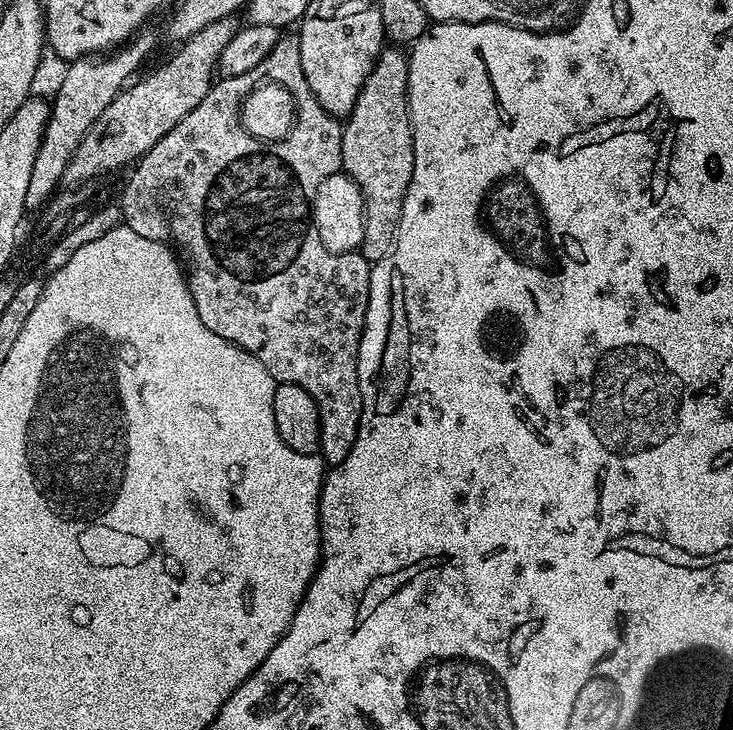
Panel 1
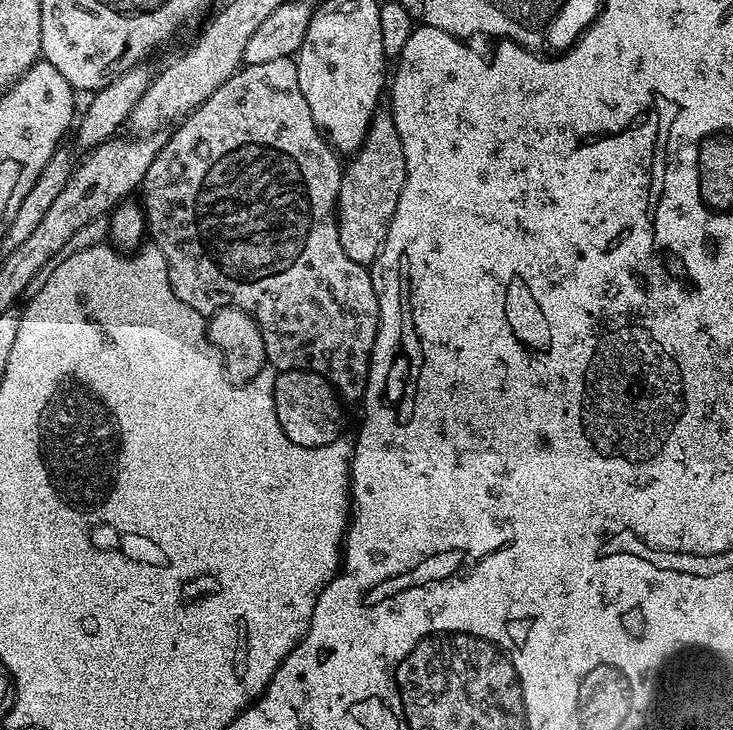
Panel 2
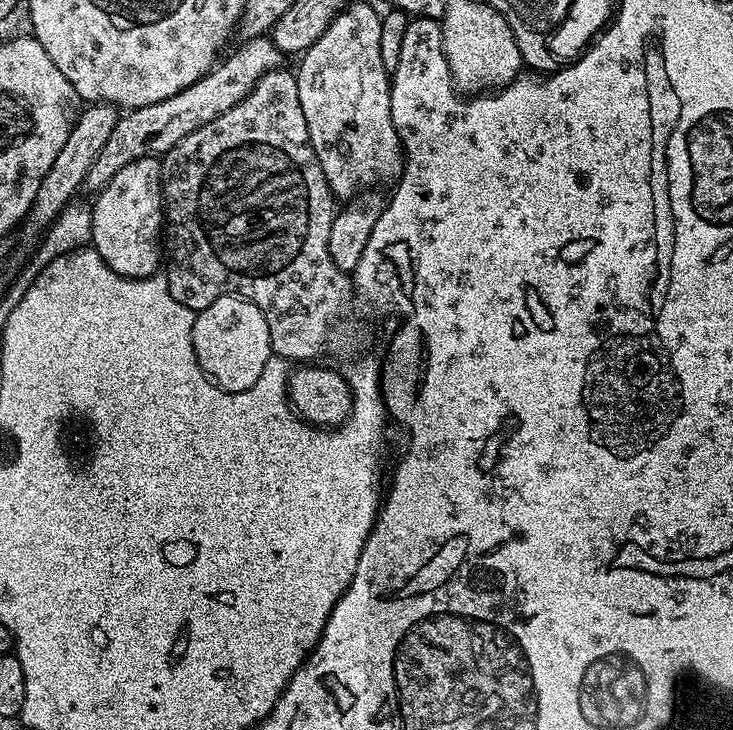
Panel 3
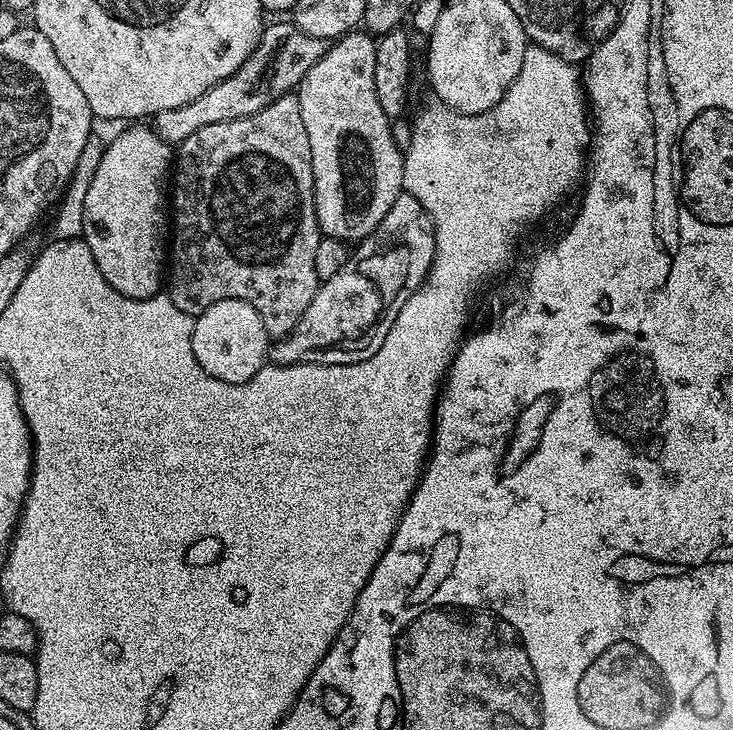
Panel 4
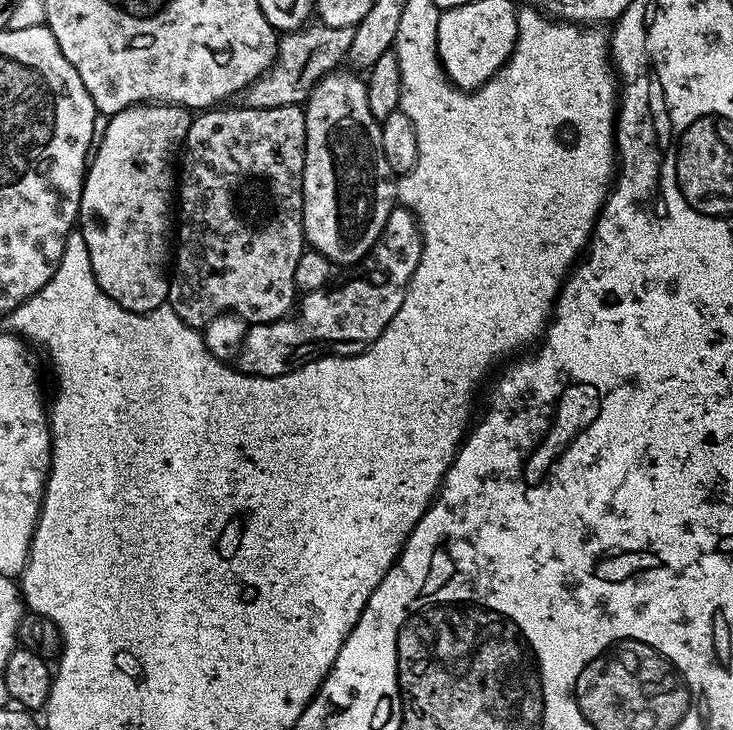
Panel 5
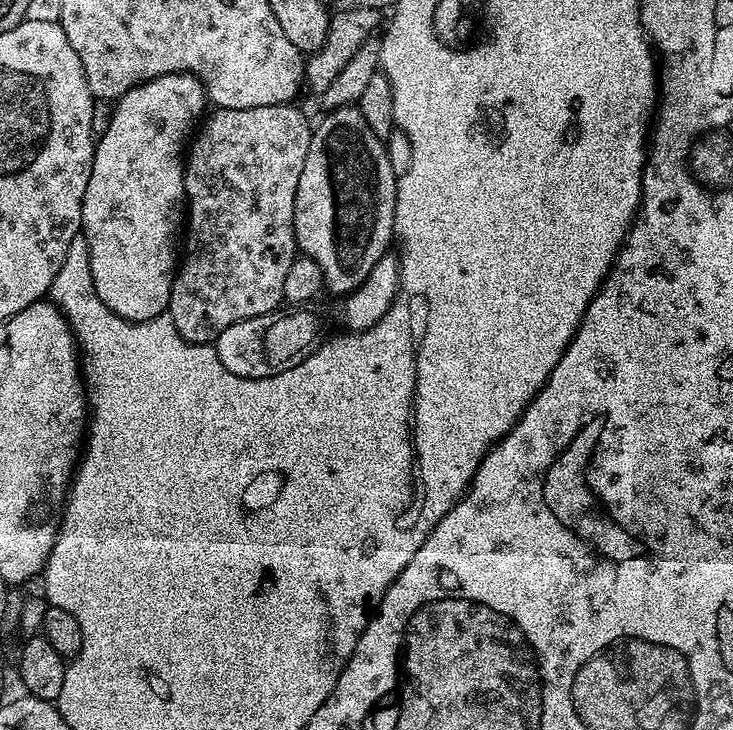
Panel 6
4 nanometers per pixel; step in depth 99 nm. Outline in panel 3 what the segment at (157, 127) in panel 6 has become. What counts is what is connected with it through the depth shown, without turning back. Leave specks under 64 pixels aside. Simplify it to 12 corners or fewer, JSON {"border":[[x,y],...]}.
{"border":[[130,162],[91,201],[91,247],[127,280],[162,268],[162,164]]}

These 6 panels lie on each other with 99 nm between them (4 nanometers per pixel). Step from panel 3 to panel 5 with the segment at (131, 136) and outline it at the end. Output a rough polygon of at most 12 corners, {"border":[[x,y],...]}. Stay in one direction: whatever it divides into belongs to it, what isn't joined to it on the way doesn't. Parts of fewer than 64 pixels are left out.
{"border":[[352,29],[283,33],[243,107],[303,105],[347,61]]}

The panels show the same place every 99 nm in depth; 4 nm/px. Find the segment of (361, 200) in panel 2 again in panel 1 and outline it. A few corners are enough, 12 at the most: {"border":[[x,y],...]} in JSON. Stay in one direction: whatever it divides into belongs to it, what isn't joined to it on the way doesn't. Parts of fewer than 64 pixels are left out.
{"border":[[380,49],[343,129],[358,250],[394,250],[414,174],[408,52]]}

